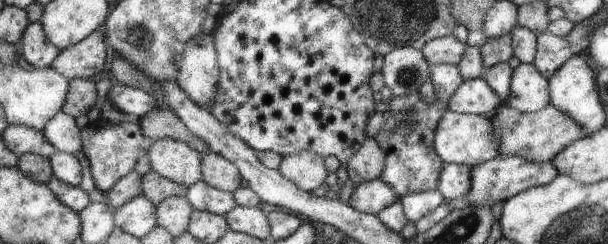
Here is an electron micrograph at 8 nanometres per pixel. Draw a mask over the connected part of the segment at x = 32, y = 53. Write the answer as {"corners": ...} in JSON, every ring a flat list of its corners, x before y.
{"corners":[[39,21,28,24,20,41,21,56,33,66,51,67,60,55,61,50,48,39]]}

